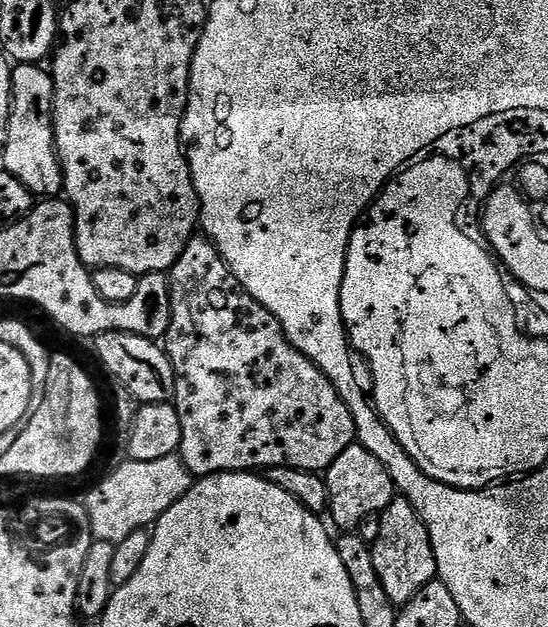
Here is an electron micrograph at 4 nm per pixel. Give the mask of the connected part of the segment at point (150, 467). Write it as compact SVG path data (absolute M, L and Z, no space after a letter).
M176 454L162 456L162 460L142 460L141 462L126 462L117 465L113 474L108 474L88 494L88 499L82 502L90 516L92 536L97 542L121 542L130 536L130 532L148 530L158 521L182 495L192 487L194 475L186 468L186 464Z

